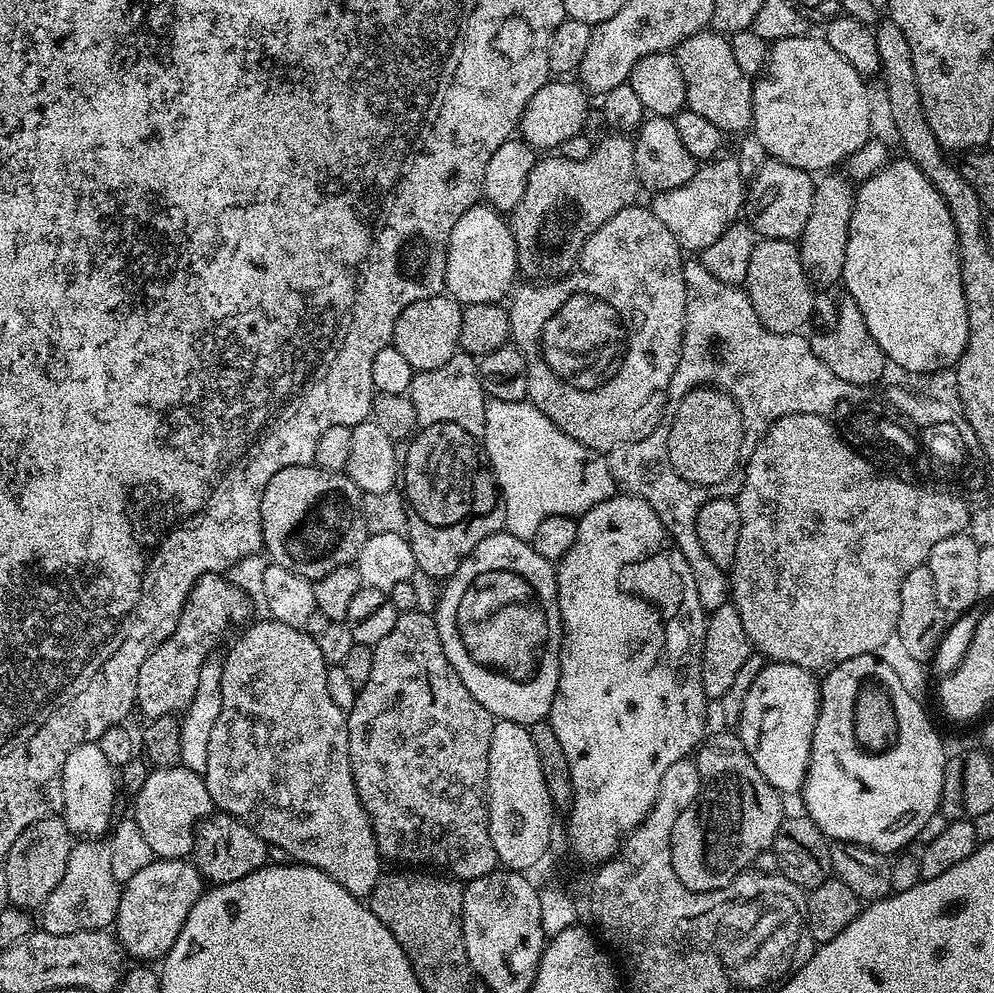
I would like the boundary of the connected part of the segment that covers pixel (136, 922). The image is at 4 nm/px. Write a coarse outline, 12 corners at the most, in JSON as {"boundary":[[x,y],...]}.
{"boundary":[[153,859],[122,886],[114,935],[167,956],[202,895],[195,863]]}

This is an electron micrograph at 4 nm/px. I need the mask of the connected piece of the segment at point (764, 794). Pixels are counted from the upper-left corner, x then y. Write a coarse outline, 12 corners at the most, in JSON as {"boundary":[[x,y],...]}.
{"boundary":[[732,730],[694,763],[672,831],[691,892],[731,884],[771,849],[781,793]]}

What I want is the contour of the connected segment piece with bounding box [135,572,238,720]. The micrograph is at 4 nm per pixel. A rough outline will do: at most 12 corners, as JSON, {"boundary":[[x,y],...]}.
{"boundary":[[194,582],[172,633],[138,670],[144,718],[191,704],[232,620],[237,589]]}

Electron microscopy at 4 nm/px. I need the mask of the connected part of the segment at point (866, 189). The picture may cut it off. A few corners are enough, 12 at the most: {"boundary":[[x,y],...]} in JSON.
{"boundary":[[912,160],[855,189],[842,284],[891,363],[955,365],[950,210]]}

